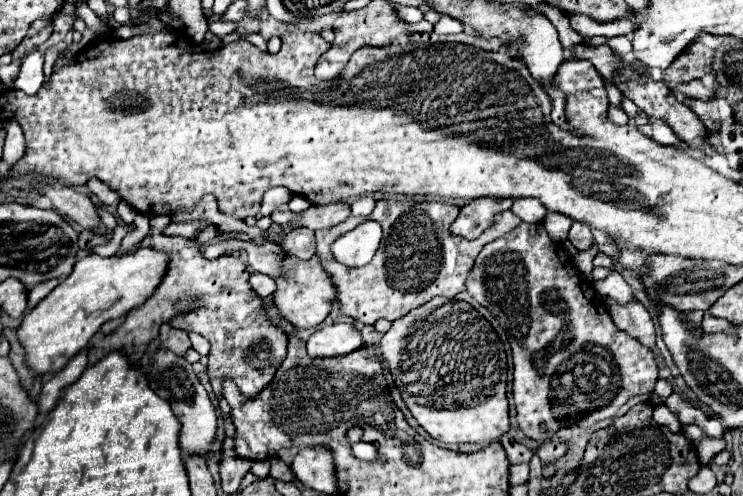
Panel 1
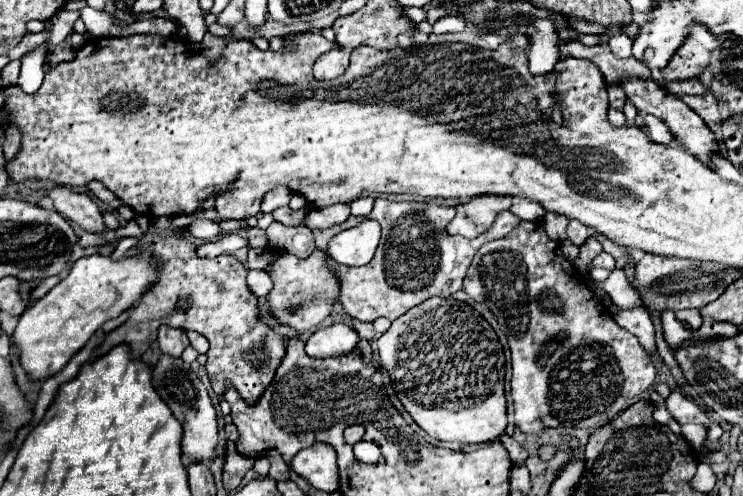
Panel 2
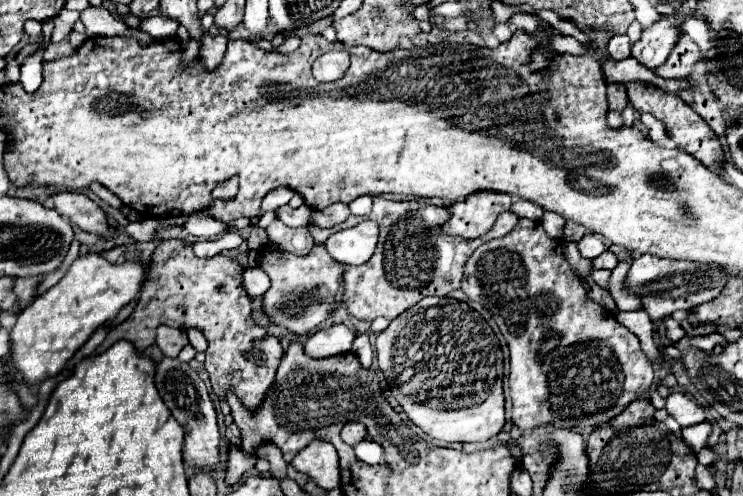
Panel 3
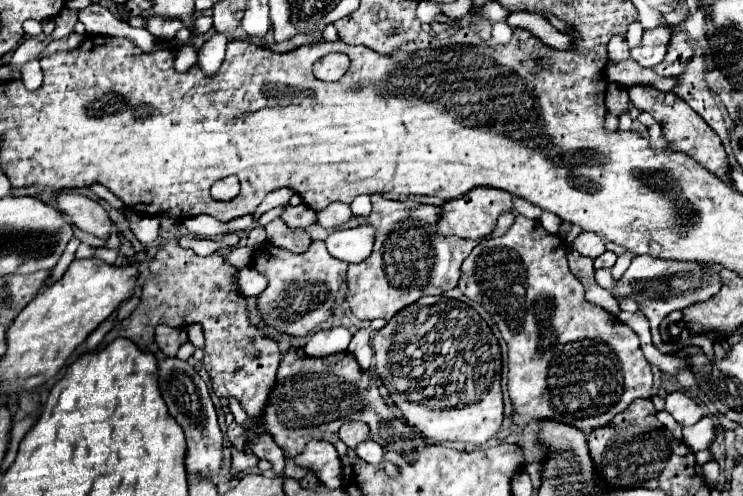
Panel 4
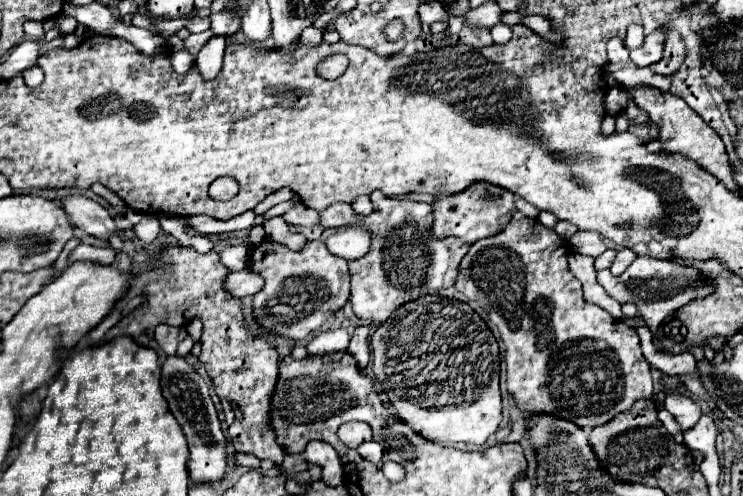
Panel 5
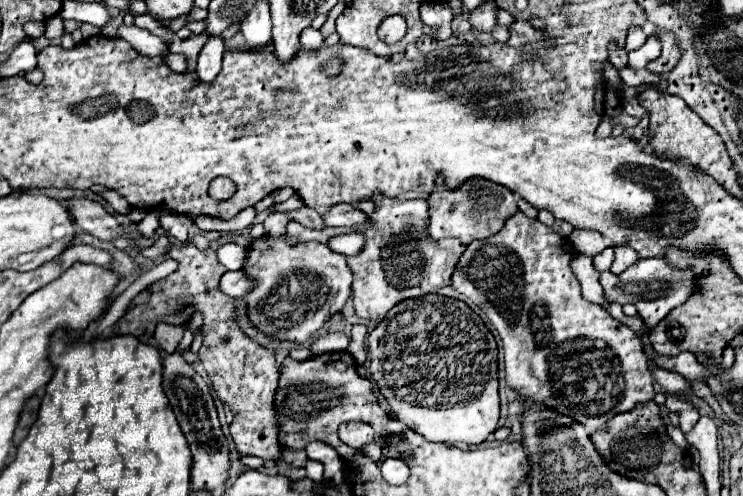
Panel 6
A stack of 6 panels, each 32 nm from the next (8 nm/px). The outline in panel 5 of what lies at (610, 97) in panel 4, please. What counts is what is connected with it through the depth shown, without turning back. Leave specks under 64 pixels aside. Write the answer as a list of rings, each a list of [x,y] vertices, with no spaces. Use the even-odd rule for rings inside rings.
[[[620,86],[618,94],[608,94],[606,96],[606,110],[610,114],[618,114],[618,110],[622,110],[626,106],[626,88]]]

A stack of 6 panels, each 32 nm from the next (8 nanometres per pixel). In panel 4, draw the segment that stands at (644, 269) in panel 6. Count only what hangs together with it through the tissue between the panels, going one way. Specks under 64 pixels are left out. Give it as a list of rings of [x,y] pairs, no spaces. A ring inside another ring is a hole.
[[[636,256],[630,268],[624,272],[620,280],[612,278],[610,270],[596,270],[596,282],[606,288],[614,298],[620,300],[636,300],[640,312],[648,318],[652,328],[652,340],[658,350],[664,354],[676,356],[699,354],[702,350],[696,346],[689,346],[679,351],[672,345],[663,343],[660,335],[660,322],[674,310],[682,310],[688,304],[696,304],[700,300],[712,298],[720,290],[720,278],[714,272],[704,270],[694,262],[676,262],[676,260],[660,260],[652,256]]]

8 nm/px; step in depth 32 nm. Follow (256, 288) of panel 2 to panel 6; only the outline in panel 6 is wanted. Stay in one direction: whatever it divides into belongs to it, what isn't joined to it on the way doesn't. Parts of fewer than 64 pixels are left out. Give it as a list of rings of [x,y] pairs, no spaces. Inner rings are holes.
[[[224,272],[220,278],[220,290],[232,298],[240,298],[244,288],[250,288],[250,280],[246,280],[244,274],[238,272]]]

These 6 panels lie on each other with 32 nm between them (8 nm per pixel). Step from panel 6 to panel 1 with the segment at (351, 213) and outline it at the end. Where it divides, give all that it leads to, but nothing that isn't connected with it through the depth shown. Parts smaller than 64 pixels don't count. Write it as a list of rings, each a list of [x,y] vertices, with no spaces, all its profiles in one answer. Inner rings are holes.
[[[336,202],[336,204],[328,204],[328,206],[310,206],[306,212],[300,214],[300,220],[296,220],[296,224],[288,224],[284,226],[286,230],[290,228],[298,228],[298,226],[306,226],[310,230],[320,230],[320,228],[330,228],[336,226],[340,222],[344,222],[350,216],[350,206]]]

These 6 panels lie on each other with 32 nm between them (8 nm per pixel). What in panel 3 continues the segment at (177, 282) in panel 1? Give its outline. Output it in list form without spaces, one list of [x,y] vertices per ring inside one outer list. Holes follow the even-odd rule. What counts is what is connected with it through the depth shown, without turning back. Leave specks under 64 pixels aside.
[[[164,240],[152,254],[150,276],[132,316],[114,326],[96,352],[104,352],[116,340],[130,340],[136,350],[144,350],[154,342],[156,328],[166,320],[164,316],[174,314],[174,326],[196,326],[206,336],[208,348],[204,352],[204,366],[210,374],[214,394],[222,398],[234,392],[250,412],[256,412],[274,382],[284,352],[278,338],[266,334],[264,328],[252,322],[250,312],[250,296],[242,288],[242,266],[224,254],[198,258],[182,240]]]

